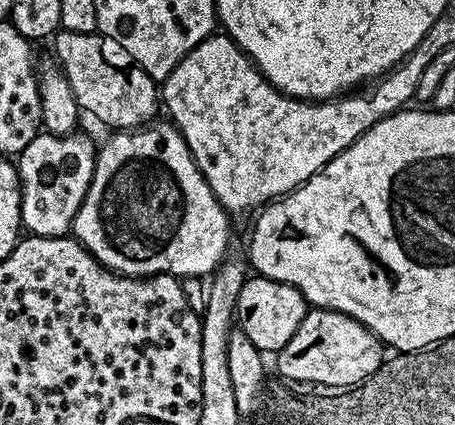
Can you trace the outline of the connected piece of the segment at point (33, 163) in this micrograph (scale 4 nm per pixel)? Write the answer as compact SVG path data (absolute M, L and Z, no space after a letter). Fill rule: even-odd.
M41 132L19 154L20 221L29 235L37 238L62 238L71 231L74 216L94 176L98 149L97 143L92 143L86 135L80 133Z

